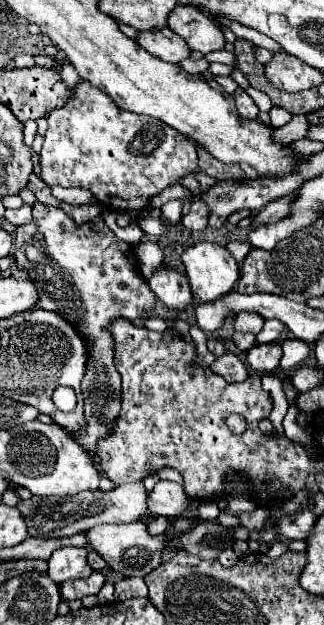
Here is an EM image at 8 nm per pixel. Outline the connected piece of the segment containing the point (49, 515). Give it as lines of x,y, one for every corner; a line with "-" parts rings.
127,483
121,487
115,487
113,491
105,493
101,489
97,491
85,491
73,497
31,497
25,501
19,501
17,509
21,511
29,535
31,537
71,537
75,533
85,533
85,529
91,529
93,525
103,523
131,523
139,521
141,515
147,511
147,489
143,483

